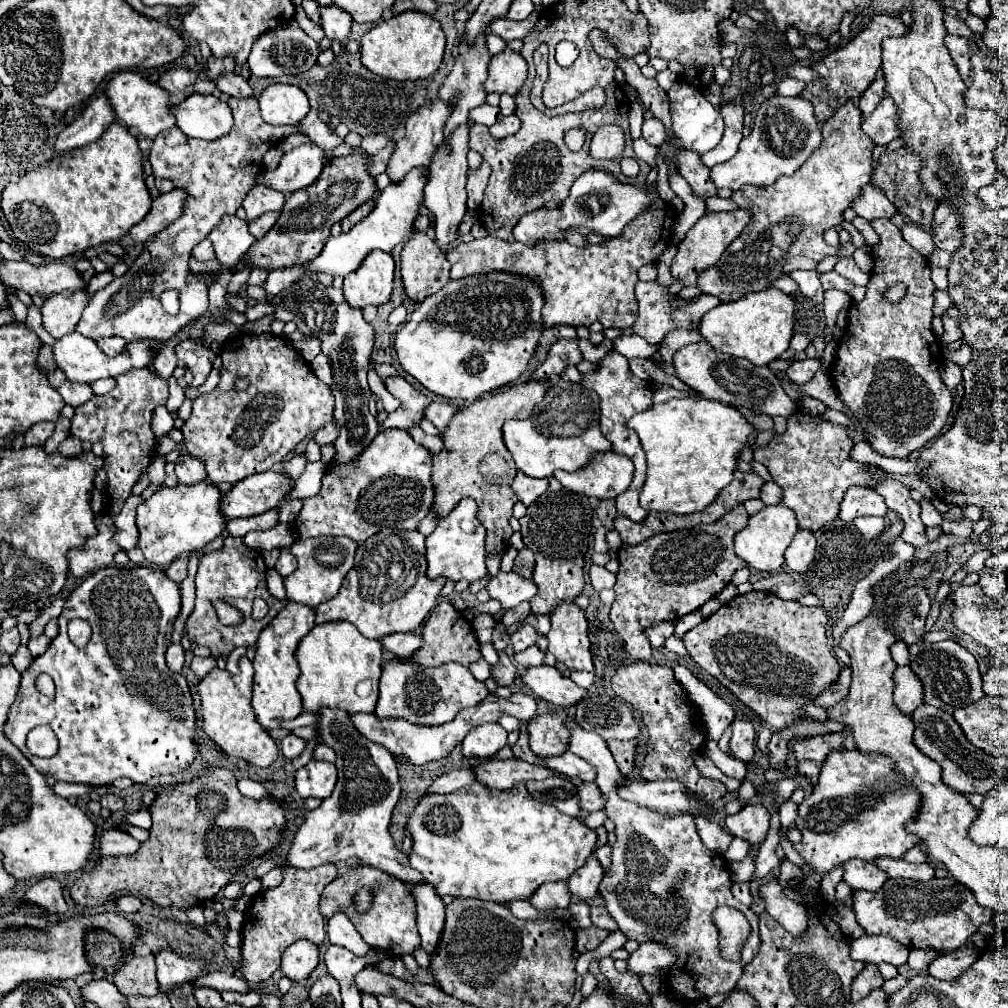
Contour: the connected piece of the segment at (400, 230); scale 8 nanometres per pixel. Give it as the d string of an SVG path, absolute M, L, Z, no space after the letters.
M422 167L412 169L402 181L390 183L380 193L380 199L376 199L376 207L368 217L364 217L360 223L356 223L348 233L340 233L338 237L330 237L328 243L324 245L322 253L316 259L312 259L304 265L292 265L292 267L268 271L268 277L262 285L264 293L266 293L266 301L274 303L276 295L280 295L284 289L296 285L298 281L302 281L306 275L328 273L332 277L336 277L336 275L346 277L360 267L360 263L364 261L364 257L370 251L382 249L386 253L390 253L398 243L406 241L414 233L414 221L420 215L420 209L424 207L424 187L426 185L428 185L428 169L422 169Z

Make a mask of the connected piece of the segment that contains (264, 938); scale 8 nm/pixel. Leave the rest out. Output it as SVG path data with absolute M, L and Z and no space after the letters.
M326 863L314 869L284 869L284 881L270 891L260 891L252 905L244 913L242 927L242 965L240 975L248 981L250 987L266 981L280 967L282 951L298 939L312 939L314 945L320 945L326 939L324 917L320 915L320 897L324 887L336 879L336 867Z

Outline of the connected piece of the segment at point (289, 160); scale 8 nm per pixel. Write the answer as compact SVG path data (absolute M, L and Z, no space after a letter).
M300 145L284 153L274 171L264 171L256 179L282 193L292 193L312 185L324 169L324 151L316 145Z

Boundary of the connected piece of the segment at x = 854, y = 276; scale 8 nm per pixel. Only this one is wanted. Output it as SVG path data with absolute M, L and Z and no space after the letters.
M840 257L838 263L836 263L836 267L834 267L834 271L840 273L842 277L850 279L854 285L866 285L868 279L870 279L870 275L866 275L866 273L860 271L860 267L854 261L854 257Z

